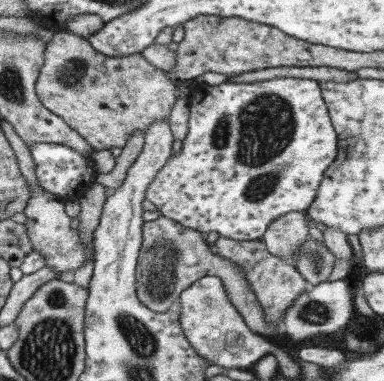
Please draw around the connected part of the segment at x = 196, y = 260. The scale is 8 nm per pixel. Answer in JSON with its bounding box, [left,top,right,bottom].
[134,216,281,342]

